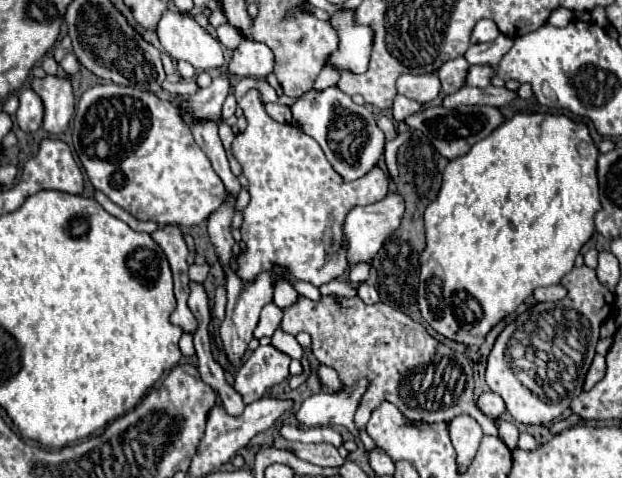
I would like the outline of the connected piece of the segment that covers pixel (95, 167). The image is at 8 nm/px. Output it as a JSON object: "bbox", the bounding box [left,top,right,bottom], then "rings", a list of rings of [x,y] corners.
{"bbox":[71,84,227,226],"rings":[[[97,84],[79,98],[71,128],[75,152],[93,188],[101,190],[137,220],[153,220],[159,226],[197,226],[199,222],[207,220],[209,214],[215,212],[227,196],[225,184],[213,172],[205,152],[197,148],[193,134],[179,116],[177,106],[173,106],[169,100],[161,100],[151,92],[119,84]]]}

